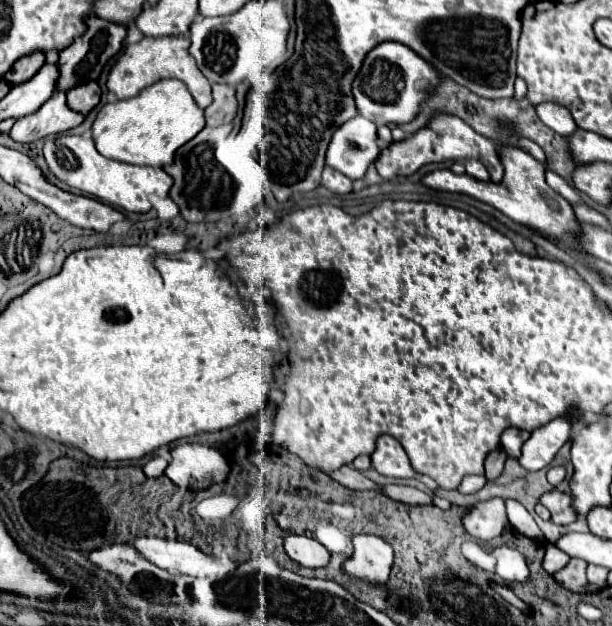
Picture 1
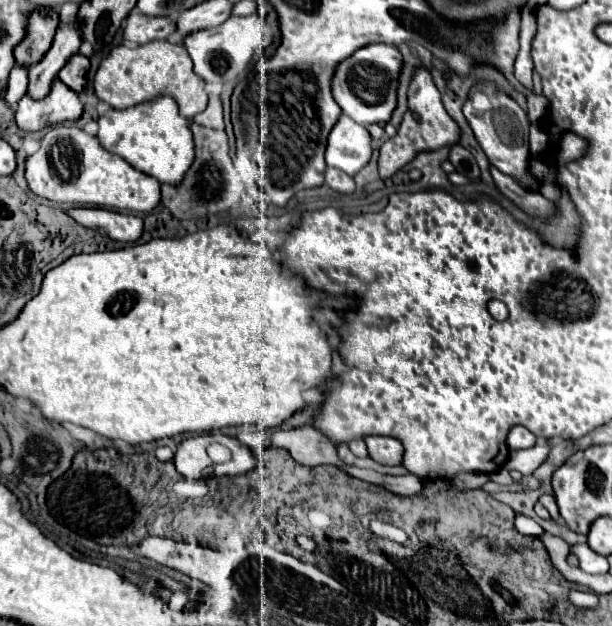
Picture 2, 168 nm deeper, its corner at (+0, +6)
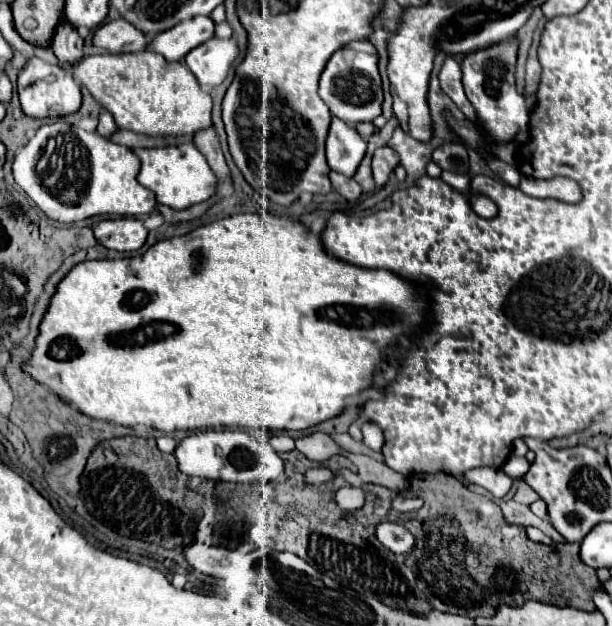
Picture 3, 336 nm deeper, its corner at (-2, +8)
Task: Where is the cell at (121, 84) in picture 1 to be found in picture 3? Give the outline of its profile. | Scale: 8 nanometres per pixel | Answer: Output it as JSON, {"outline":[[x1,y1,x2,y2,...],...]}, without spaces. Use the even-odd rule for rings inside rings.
{"outline":[[142,50,136,54,94,54,82,56,78,64,62,66,74,80,80,80,92,98,112,112,114,122,122,130,132,130,146,136,186,136,202,128,210,128,212,100,202,92,192,72,180,62,166,62,160,54]]}

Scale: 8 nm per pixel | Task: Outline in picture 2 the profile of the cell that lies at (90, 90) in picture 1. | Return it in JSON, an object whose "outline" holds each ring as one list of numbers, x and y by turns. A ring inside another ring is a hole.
{"outline":[[76,54,70,58,70,62,60,70,58,78,64,82,70,90,76,94,82,94,86,84,88,84,88,70,90,70,90,60,82,54]]}

